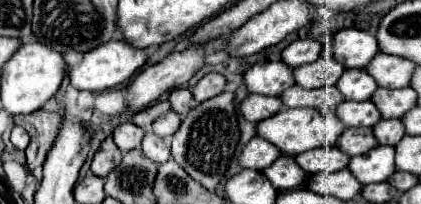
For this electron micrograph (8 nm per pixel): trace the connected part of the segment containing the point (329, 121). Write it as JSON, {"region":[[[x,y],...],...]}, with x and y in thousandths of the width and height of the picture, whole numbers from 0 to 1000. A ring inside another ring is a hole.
{"region":[[[667,534],[658,564],[625,583],[610,603],[610,662],[648,701],[672,760],[710,760],[715,740],[767,721],[767,711],[791,711],[819,613],[800,593],[796,574],[767,574],[753,534]]]}

